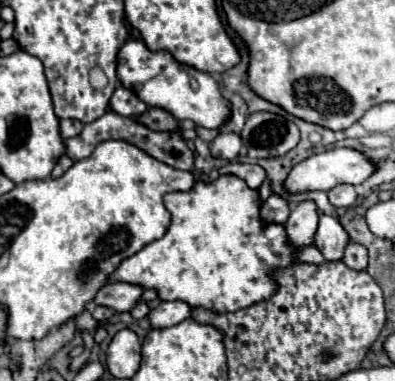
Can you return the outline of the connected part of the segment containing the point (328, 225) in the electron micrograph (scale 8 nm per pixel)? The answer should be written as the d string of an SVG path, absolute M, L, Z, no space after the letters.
M322 215L318 231L314 235L314 245L320 249L320 253L328 261L338 261L344 255L346 243L348 243L348 233L344 233L340 221L332 215Z

